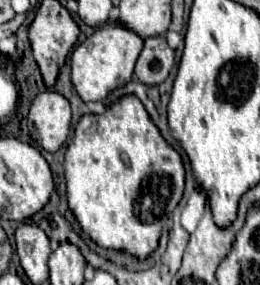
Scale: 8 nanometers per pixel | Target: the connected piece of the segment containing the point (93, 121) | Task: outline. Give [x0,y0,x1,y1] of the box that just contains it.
[64,95,184,259]

